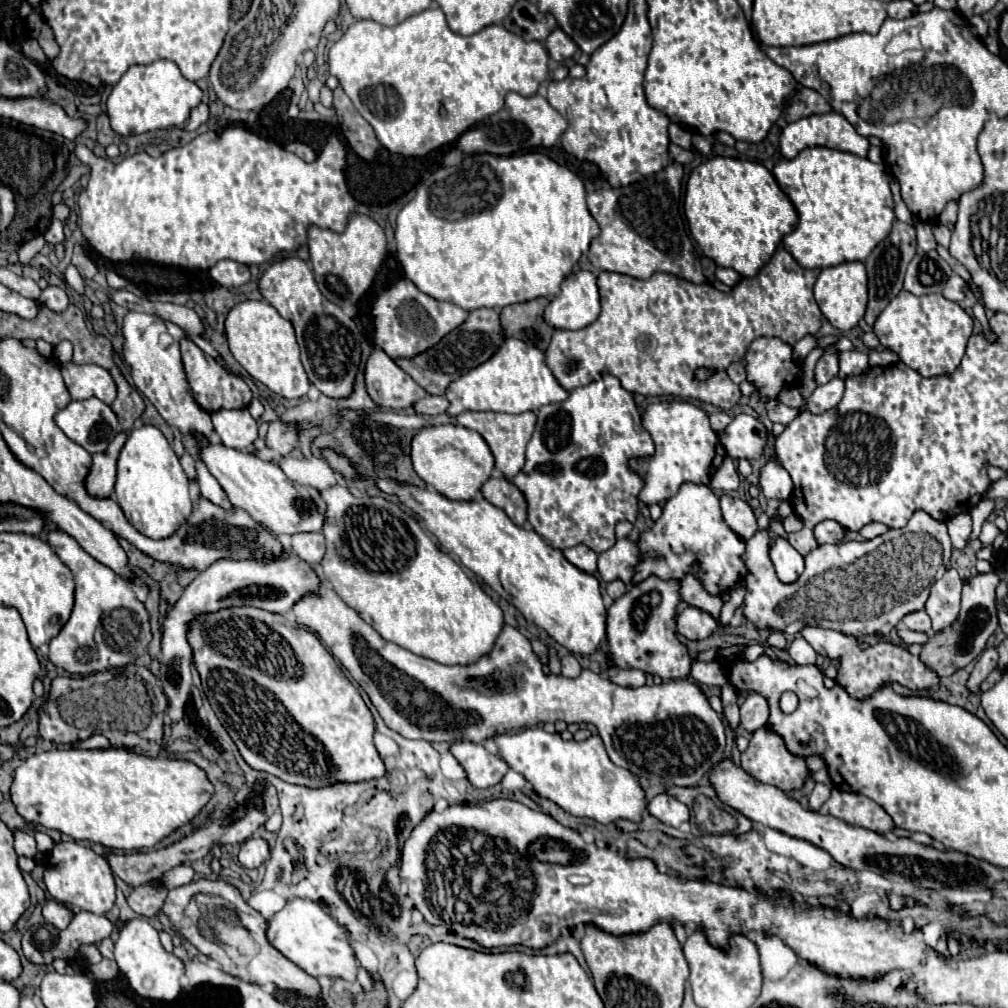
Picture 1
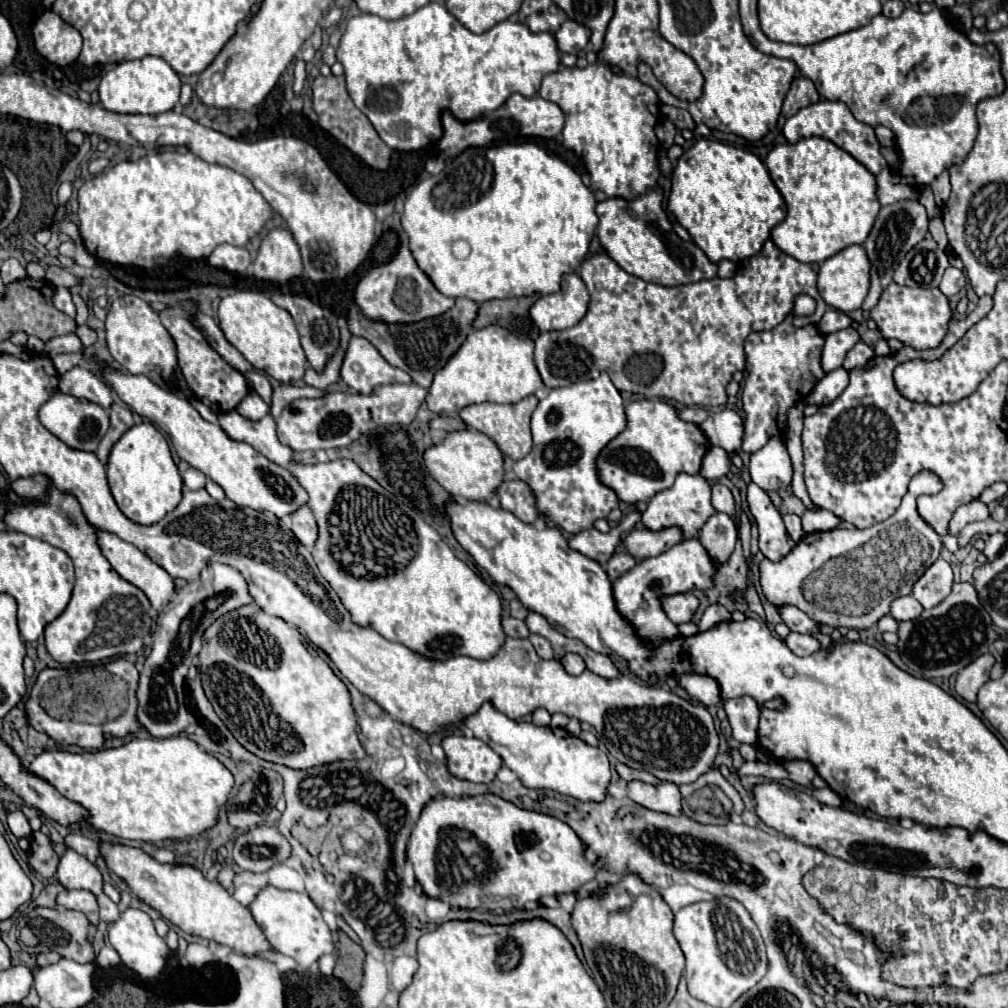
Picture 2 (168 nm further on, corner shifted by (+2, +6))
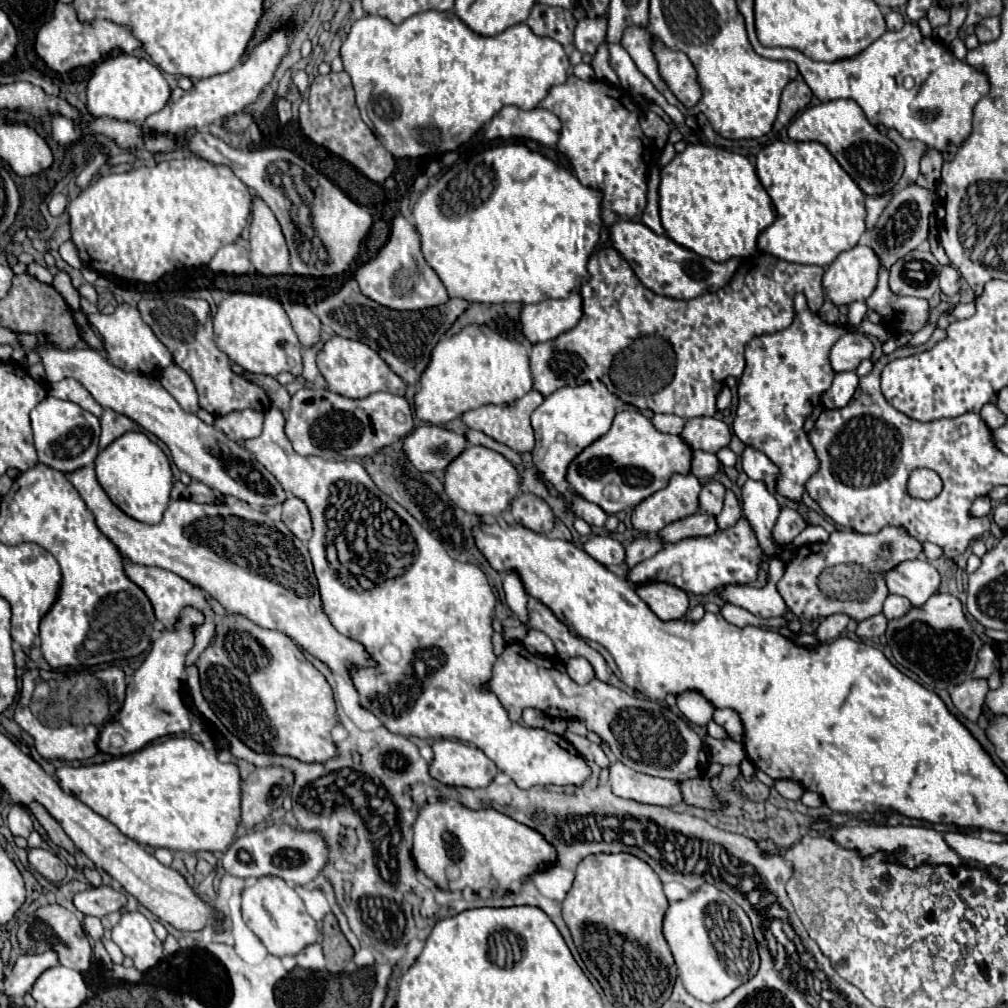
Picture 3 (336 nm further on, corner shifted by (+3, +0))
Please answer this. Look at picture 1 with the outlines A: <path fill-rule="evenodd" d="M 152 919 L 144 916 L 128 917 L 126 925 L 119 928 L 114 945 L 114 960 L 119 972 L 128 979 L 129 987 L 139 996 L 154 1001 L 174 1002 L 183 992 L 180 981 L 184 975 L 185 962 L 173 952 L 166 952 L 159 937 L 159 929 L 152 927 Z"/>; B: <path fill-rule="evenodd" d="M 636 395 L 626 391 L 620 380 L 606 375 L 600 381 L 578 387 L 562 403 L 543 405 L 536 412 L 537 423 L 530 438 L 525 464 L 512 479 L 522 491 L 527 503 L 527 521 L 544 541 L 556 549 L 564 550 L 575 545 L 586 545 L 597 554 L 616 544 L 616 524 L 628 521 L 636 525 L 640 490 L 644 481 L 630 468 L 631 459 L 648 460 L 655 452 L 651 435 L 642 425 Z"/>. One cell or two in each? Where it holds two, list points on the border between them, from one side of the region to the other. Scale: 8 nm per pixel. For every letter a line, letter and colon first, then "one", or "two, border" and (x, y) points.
A: one
B: one

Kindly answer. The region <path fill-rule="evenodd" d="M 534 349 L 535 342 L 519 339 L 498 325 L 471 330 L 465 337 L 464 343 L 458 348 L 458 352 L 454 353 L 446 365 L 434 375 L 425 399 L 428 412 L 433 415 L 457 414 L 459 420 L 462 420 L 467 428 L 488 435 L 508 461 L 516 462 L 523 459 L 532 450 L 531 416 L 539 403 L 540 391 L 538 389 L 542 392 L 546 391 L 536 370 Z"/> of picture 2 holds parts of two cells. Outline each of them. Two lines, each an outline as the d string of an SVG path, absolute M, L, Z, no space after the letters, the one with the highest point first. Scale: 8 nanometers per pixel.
M488 325L483 329L471 330L465 337L464 343L458 348L458 352L454 353L446 365L434 375L425 399L428 412L433 415L456 415L468 405L485 402L516 404L529 395L540 393L538 389L541 389L542 392L546 391L538 370L536 370L534 349L535 342L519 339L498 325Z
M534 394L521 399L516 404L477 403L464 407L458 412L457 416L459 420L462 420L467 425L467 428L472 428L479 433L488 435L498 445L500 452L503 453L503 456L508 461L516 462L516 460L526 457L532 450L531 416L538 406L539 398L540 395Z

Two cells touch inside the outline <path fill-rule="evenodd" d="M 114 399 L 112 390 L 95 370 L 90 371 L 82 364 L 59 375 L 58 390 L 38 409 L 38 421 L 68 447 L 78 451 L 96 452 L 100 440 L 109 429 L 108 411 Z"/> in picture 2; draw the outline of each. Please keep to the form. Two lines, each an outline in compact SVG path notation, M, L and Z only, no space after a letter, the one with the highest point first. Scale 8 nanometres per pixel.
M84 364L73 367L63 375L59 375L58 390L61 393L66 393L66 395L97 403L107 411L115 399L110 387L102 381L95 370L90 371Z
M59 390L38 409L38 421L68 447L86 452L96 452L110 426L109 412L101 405L66 395Z

